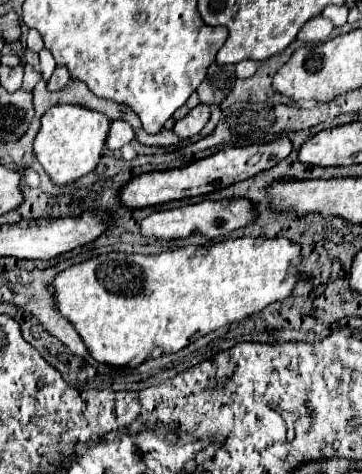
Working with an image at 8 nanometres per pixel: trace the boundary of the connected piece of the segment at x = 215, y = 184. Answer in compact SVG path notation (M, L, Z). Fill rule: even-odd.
M282 136L276 138L268 144L252 144L252 146L238 146L238 148L222 148L216 154L198 160L186 168L176 168L176 170L164 170L164 172L150 172L136 176L122 188L122 204L128 208L144 208L144 206L156 206L164 204L170 200L180 200L188 196L200 196L200 194L210 194L214 190L226 188L230 184L242 182L246 178L252 178L272 166L276 166L280 160L284 160L292 152L292 142Z

